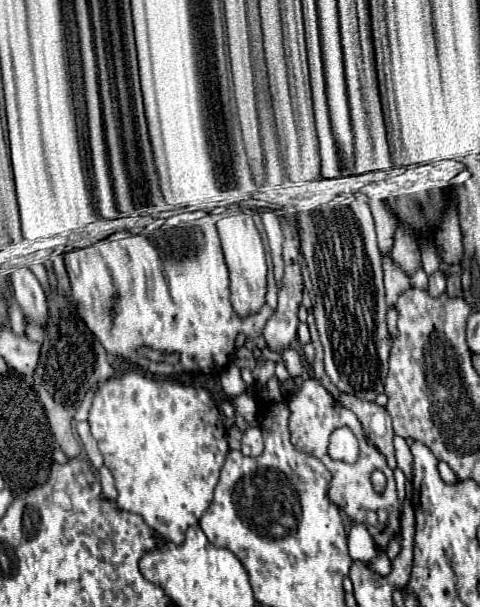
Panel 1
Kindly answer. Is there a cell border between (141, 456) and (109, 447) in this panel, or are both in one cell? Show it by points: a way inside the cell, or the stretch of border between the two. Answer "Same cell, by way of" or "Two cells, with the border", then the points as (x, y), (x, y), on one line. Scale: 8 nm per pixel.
Same cell, by way of (127, 443)

